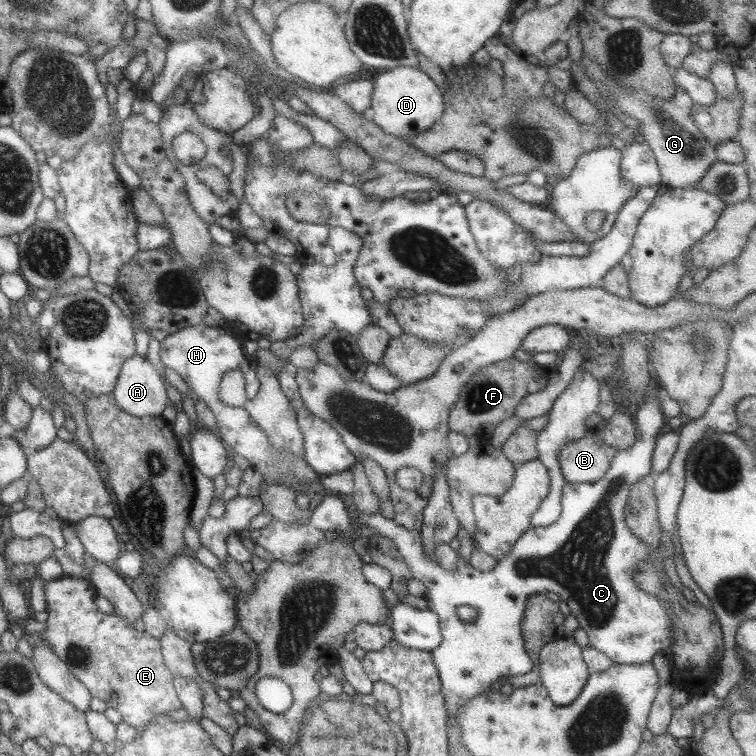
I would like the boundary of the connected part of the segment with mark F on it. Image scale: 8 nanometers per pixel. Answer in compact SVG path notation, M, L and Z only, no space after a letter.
M513 355L508 359L485 365L467 379L465 385L457 393L457 401L448 415L448 430L469 436L480 437L485 430L493 430L502 420L513 417L519 401L531 392L545 388L550 369L533 363L520 362Z

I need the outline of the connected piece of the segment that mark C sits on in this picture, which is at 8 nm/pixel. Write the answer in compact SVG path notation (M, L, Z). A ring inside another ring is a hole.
M649 395L639 402L633 412L633 422L637 428L637 441L627 449L618 449L611 457L609 468L605 474L592 483L565 482L561 488L561 515L549 526L530 526L517 538L511 552L496 561L489 572L479 572L470 563L459 556L455 561L455 569L443 568L435 559L423 553L420 542L420 531L405 529L393 519L384 518L379 512L367 514L357 512L355 526L365 532L373 532L387 536L397 546L405 564L409 566L412 578L417 578L425 586L427 609L431 609L438 617L440 625L440 644L431 652L432 662L438 673L440 690L445 699L445 713L449 719L455 719L459 707L489 690L489 685L501 676L521 675L532 670L532 661L524 650L524 641L520 634L520 623L524 616L527 598L539 592L552 591L569 607L569 613L577 619L579 627L588 637L588 646L603 652L611 663L639 664L658 663L659 658L671 647L672 624L670 624L670 604L657 595L651 595L637 587L633 581L633 572L637 566L647 564L657 570L659 580L668 580L663 571L660 554L629 531L624 523L624 508L629 496L631 485L651 472L651 455L654 449L655 436L663 426L663 414L658 406L659 399ZM457 606L471 606L477 612L476 620L471 624L459 621L455 615Z

